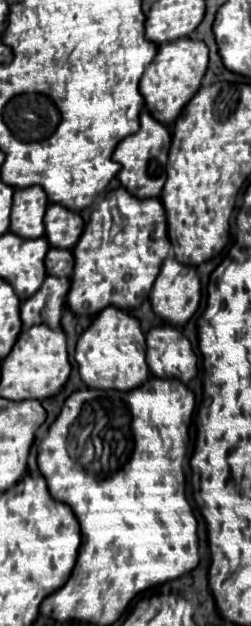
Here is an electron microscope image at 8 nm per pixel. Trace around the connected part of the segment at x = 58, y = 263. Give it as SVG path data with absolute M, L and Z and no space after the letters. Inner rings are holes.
M50 248L48 254L46 254L46 268L48 268L48 274L52 274L52 276L70 278L72 276L72 270L74 270L72 250Z

